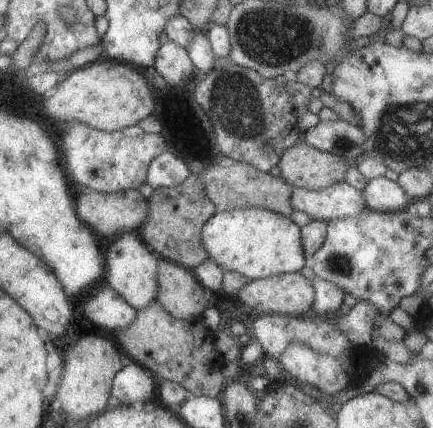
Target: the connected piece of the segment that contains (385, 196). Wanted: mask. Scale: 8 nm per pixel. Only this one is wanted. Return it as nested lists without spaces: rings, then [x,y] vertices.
[[[385,176],[371,179],[362,193],[368,208],[375,211],[399,212],[410,209],[413,202],[397,181]]]

